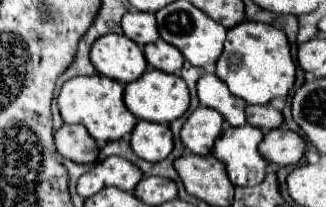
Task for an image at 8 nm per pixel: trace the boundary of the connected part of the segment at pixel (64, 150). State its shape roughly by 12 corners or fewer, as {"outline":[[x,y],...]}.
{"outline":[[62,125],[56,149],[74,163],[98,159],[96,141],[84,125]]}

